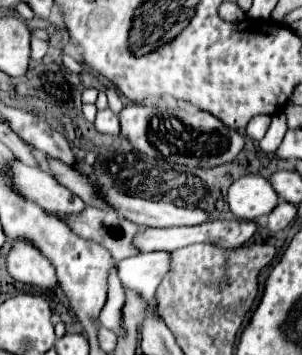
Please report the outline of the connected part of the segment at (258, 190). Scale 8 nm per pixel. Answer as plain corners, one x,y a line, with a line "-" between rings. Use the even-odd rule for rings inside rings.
245,175
229,187
229,209
237,219
255,221
269,215
277,207
277,193
273,185
261,175

